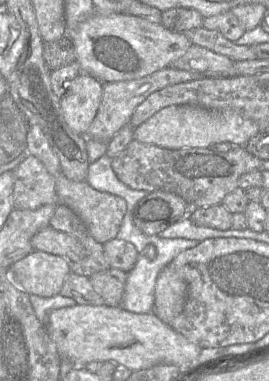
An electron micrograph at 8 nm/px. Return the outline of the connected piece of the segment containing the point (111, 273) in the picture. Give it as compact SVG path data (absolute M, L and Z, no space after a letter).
M109 268L89 277L94 290L104 299L105 305L120 306L127 272Z

